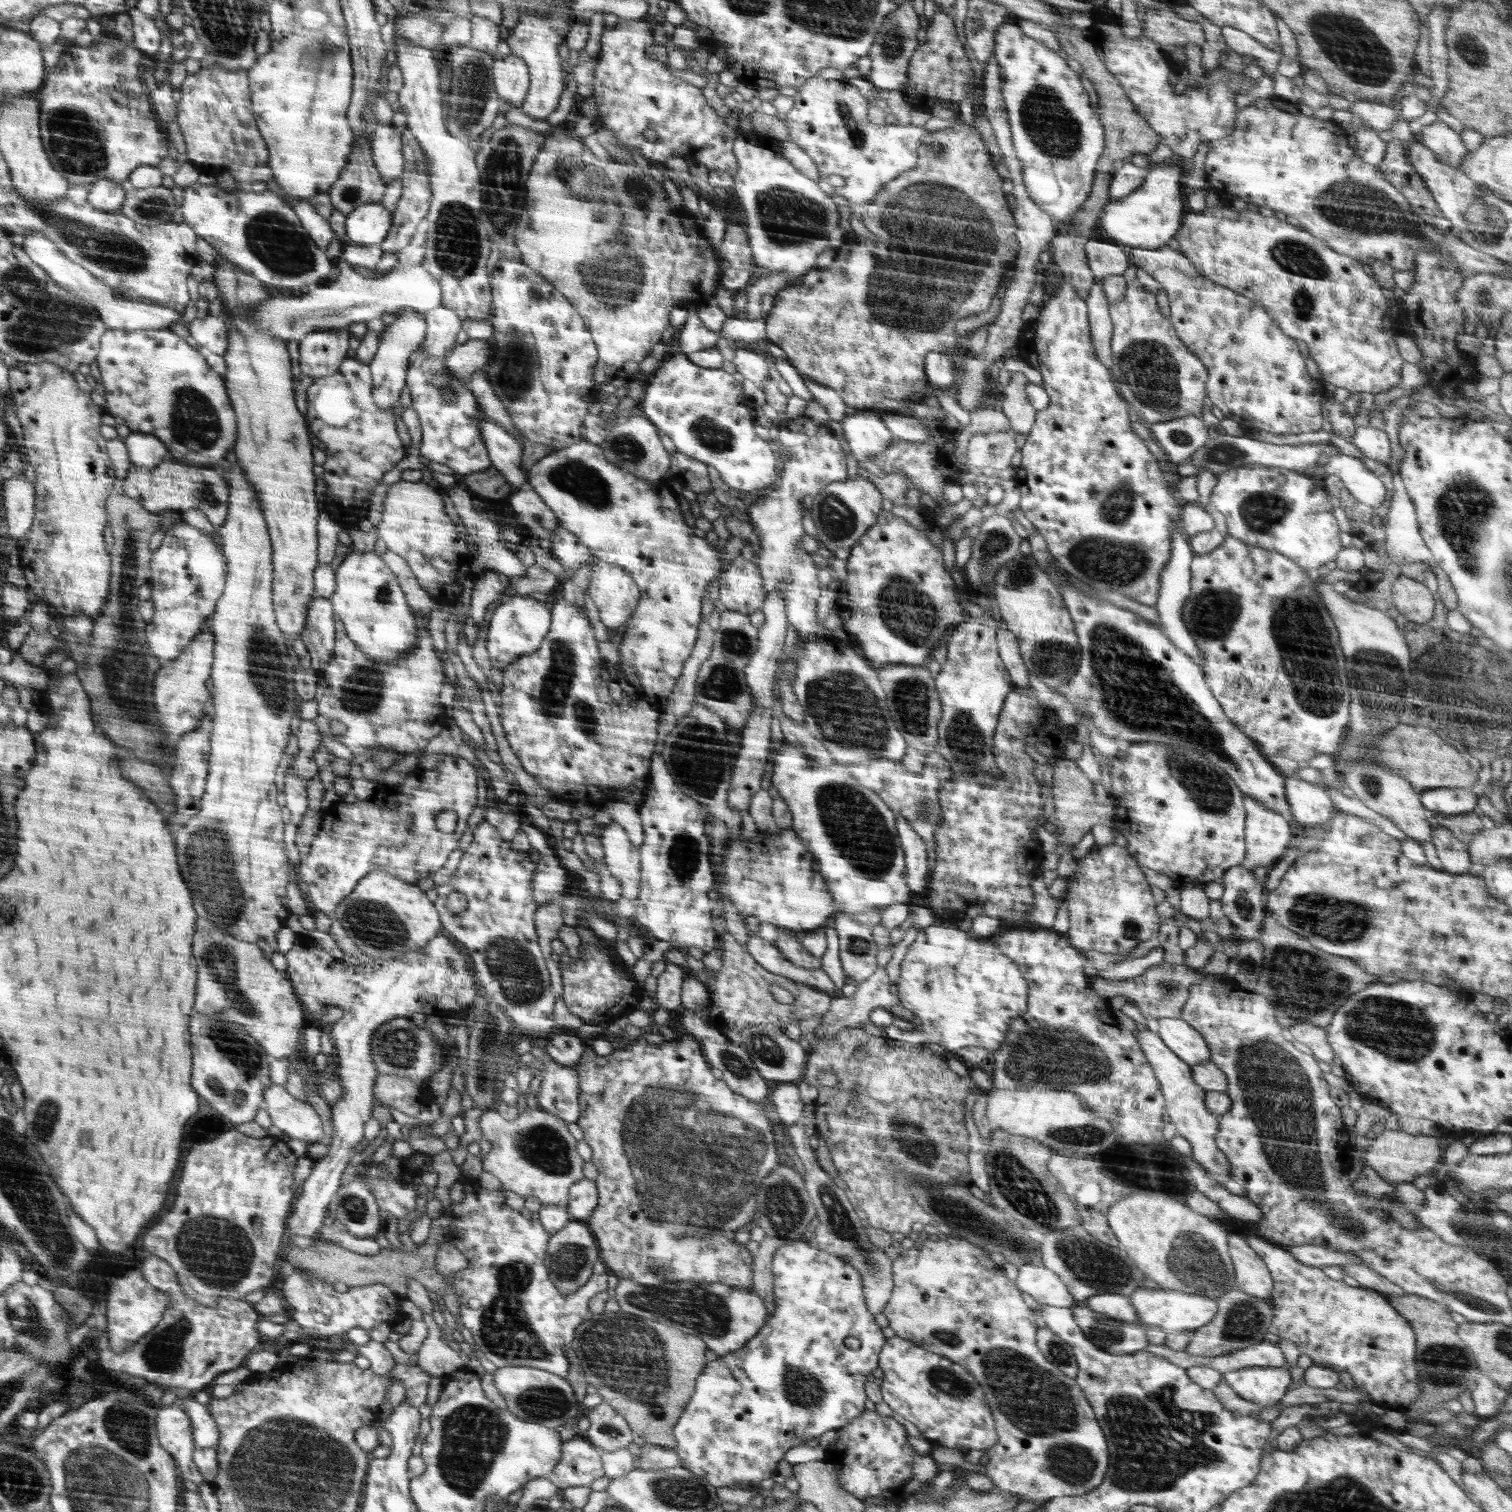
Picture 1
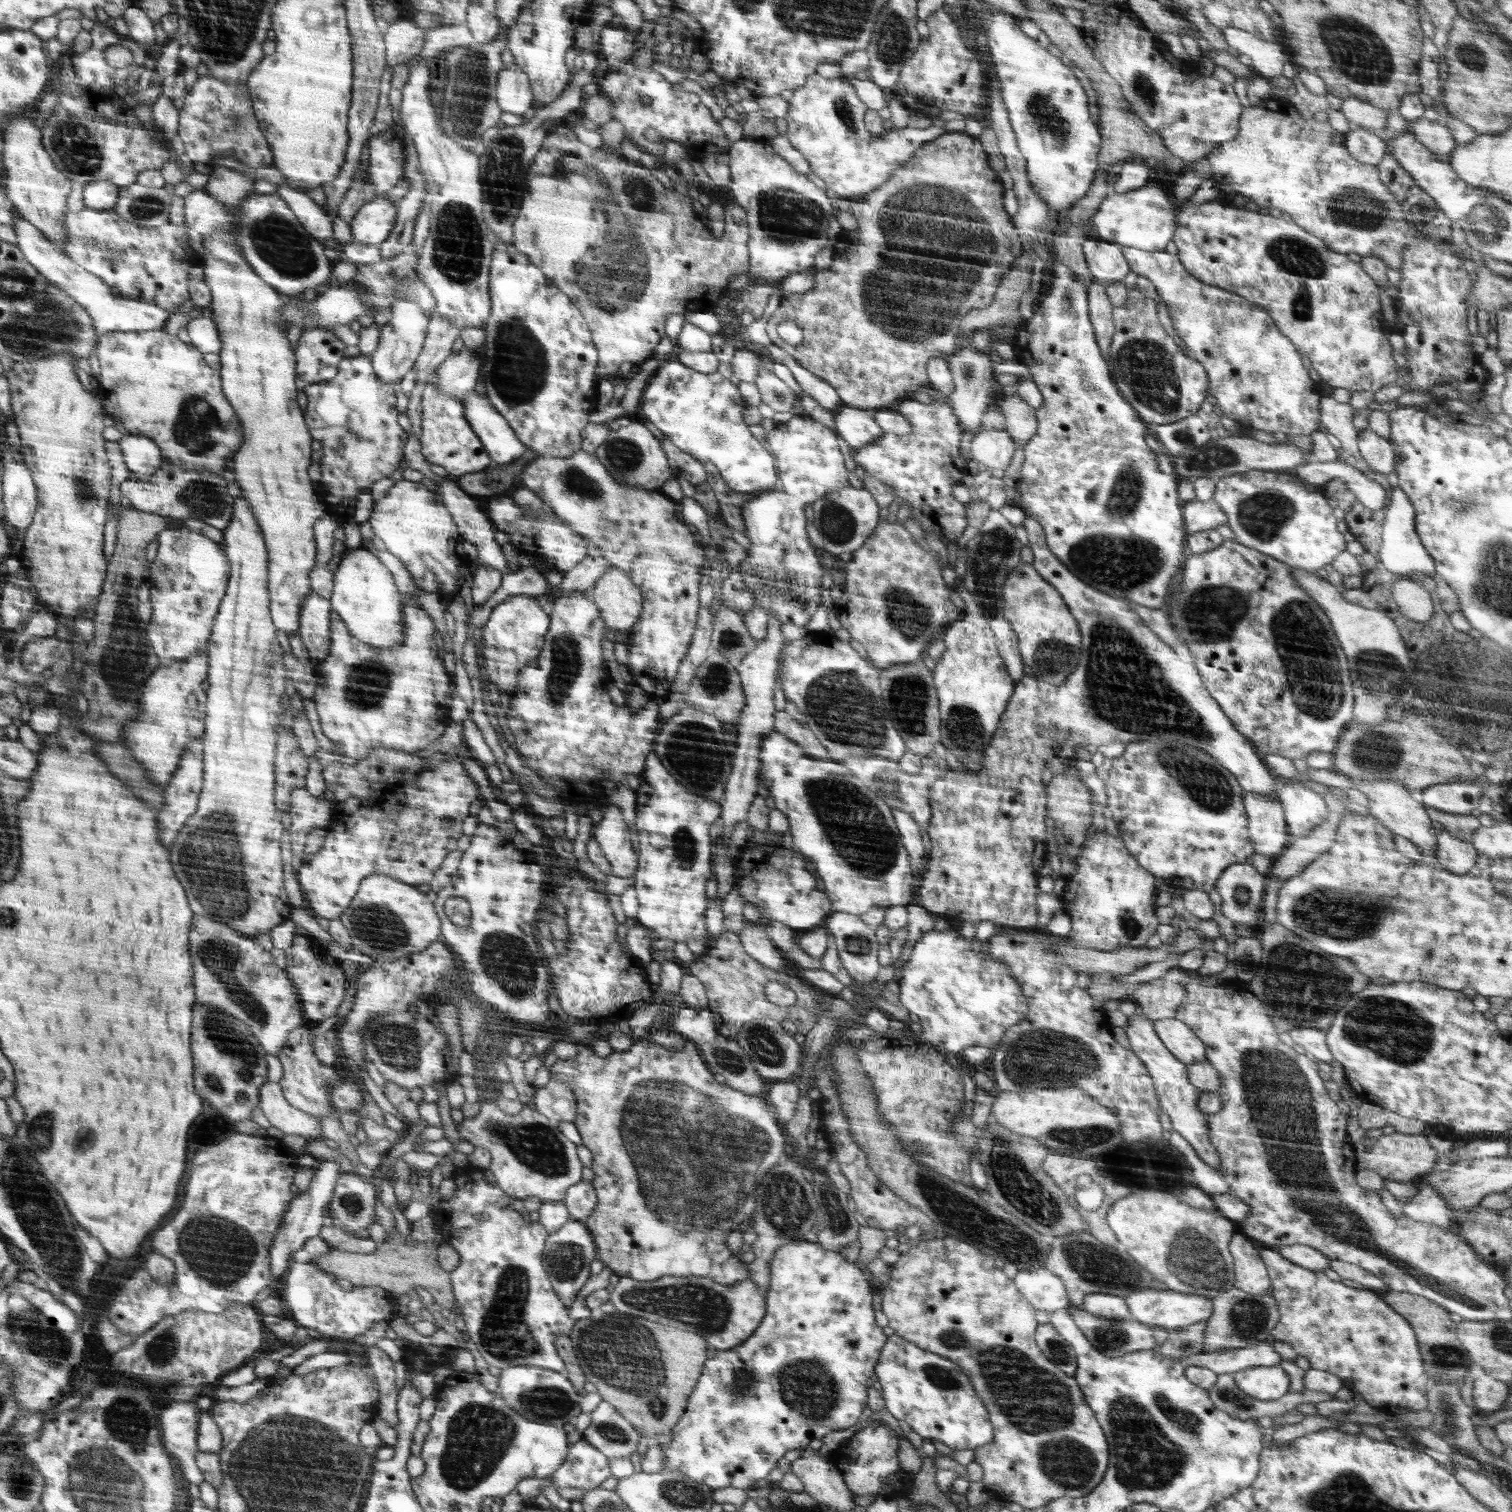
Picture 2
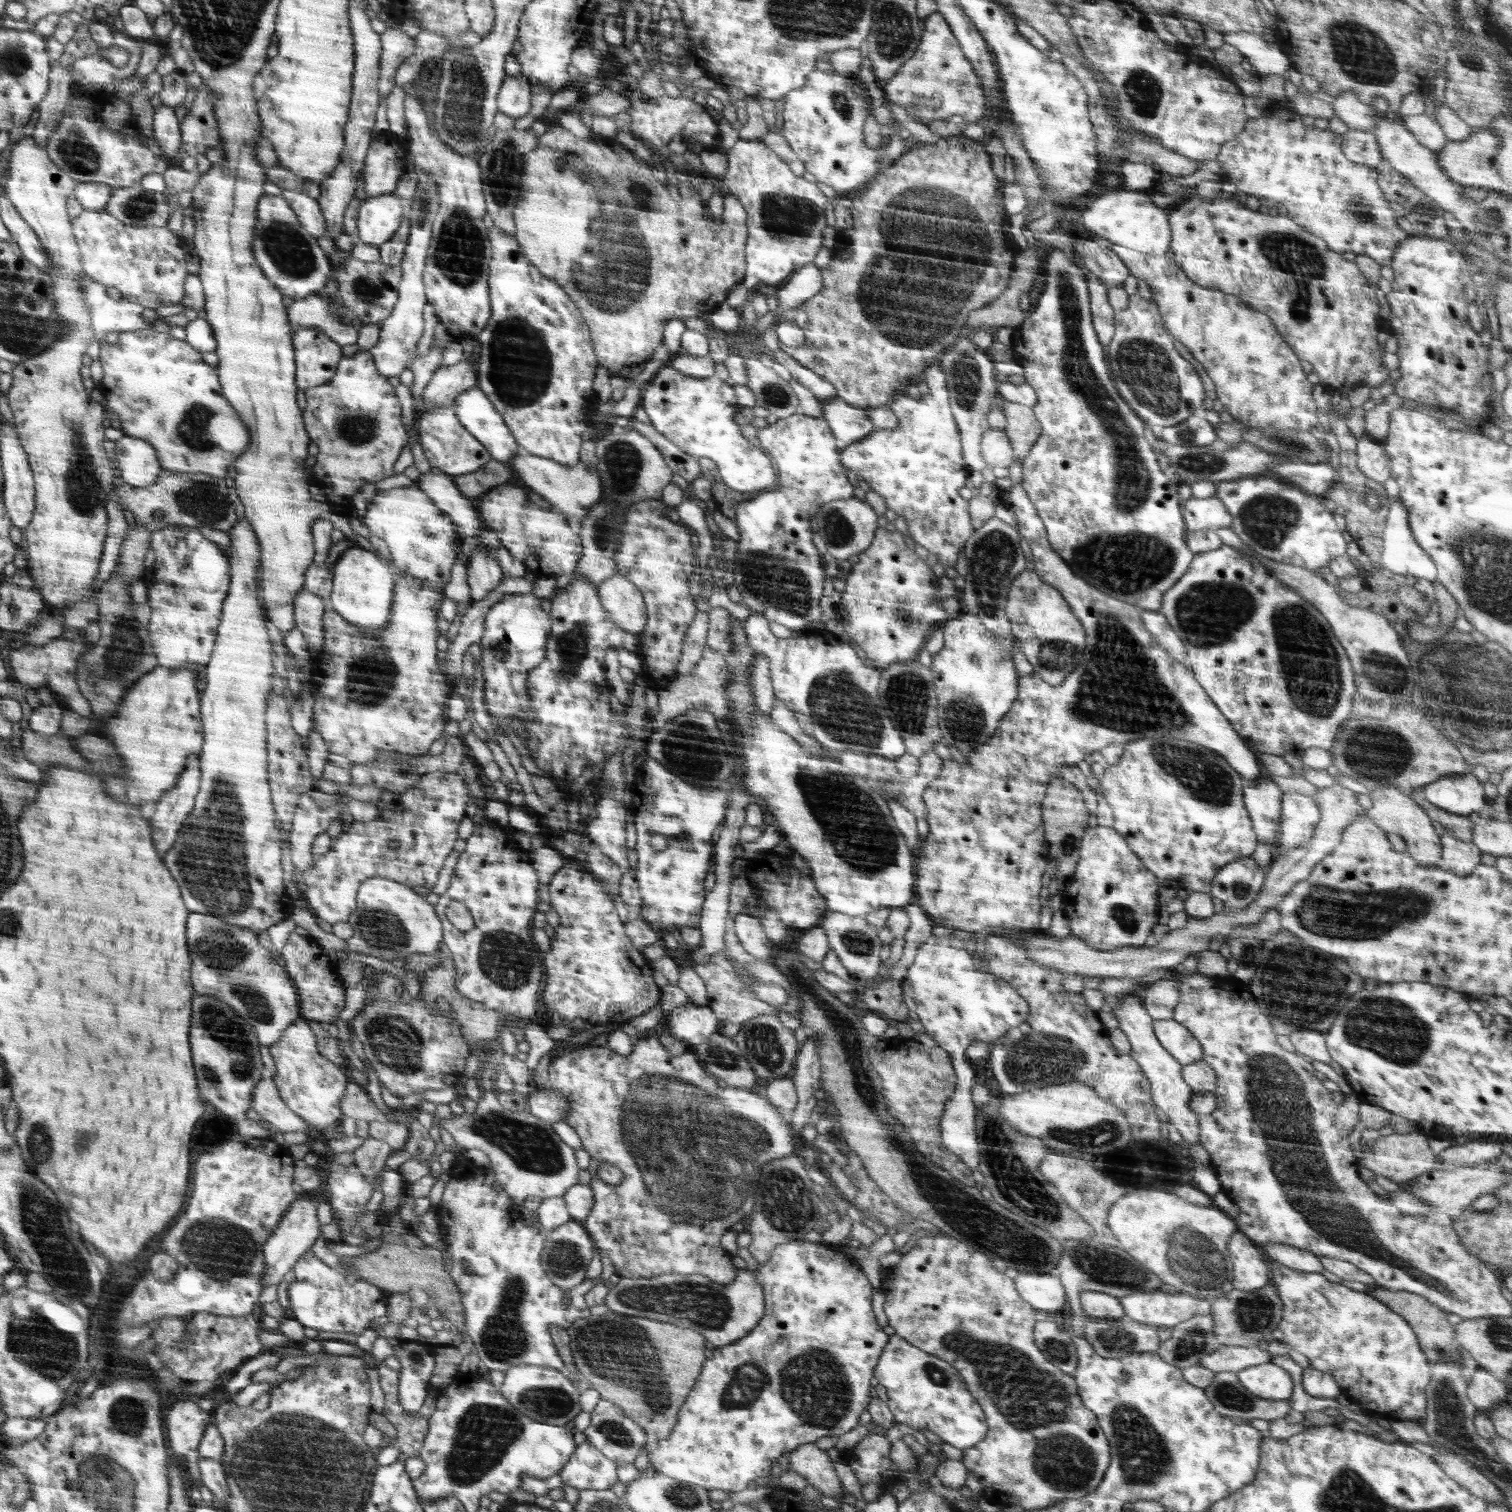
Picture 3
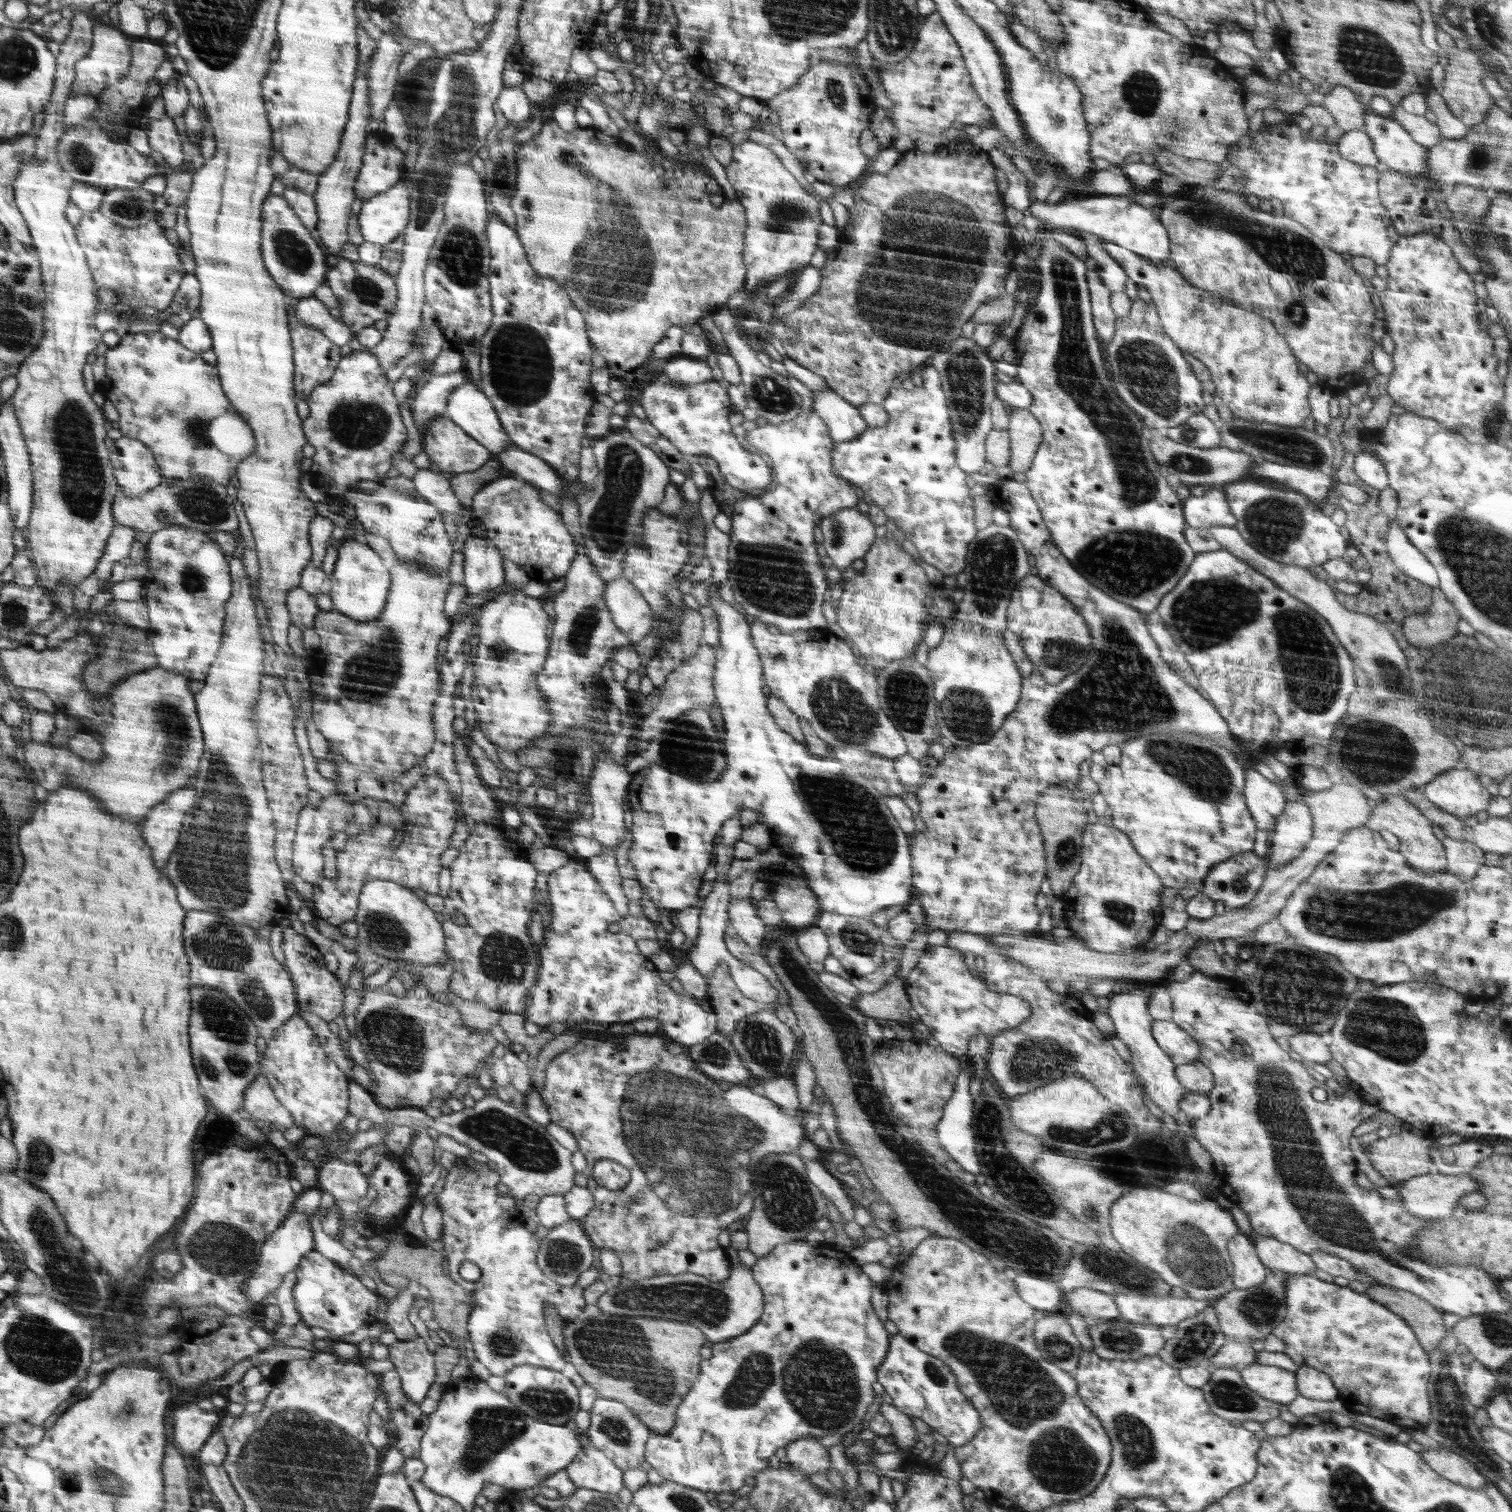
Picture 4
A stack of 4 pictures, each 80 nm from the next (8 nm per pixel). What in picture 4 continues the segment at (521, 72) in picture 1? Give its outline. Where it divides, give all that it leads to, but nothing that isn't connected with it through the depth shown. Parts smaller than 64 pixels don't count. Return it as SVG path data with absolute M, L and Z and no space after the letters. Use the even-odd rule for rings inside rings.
M521 85L504 86L495 100L509 123L528 121L533 118L531 100L524 94Z

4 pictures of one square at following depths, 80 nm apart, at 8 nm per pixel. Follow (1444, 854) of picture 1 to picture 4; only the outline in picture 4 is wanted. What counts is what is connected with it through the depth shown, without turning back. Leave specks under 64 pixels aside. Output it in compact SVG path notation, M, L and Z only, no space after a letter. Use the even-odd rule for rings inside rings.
M1446 837L1442 845L1446 858L1446 871L1462 879L1463 882L1476 877L1478 869L1485 864L1485 853L1471 838L1458 840Z

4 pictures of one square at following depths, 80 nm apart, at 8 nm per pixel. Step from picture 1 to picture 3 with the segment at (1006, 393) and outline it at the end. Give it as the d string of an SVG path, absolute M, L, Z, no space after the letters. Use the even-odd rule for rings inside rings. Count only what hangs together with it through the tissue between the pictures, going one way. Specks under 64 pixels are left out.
M1000 402L1000 405L1007 421L1004 432L1012 444L1014 457L1023 462L1040 437L1040 423L1028 406L1016 402Z

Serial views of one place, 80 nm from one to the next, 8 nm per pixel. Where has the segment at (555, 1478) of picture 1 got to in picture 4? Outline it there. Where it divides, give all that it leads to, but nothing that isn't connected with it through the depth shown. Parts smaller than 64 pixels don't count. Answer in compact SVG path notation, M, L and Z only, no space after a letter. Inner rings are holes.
M592 1444L581 1449L566 1474L577 1487L598 1492L618 1493L625 1487L624 1471Z

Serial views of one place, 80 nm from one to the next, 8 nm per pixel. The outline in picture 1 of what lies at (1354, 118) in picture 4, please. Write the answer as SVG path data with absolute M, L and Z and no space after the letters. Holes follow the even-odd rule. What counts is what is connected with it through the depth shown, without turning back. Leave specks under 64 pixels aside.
M1356 101L1351 104L1349 111L1353 116L1359 116L1364 126L1368 124L1378 133L1388 130L1392 122L1401 115L1400 111L1394 110L1392 104L1380 104L1370 101Z

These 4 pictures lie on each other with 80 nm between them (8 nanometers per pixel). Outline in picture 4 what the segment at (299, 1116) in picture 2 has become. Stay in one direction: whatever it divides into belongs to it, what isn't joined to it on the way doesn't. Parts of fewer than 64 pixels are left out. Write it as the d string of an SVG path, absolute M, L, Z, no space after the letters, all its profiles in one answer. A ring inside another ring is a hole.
M263 1074L254 1078L243 1095L243 1108L259 1124L272 1125L283 1130L296 1126L291 1111L279 1102L271 1083Z

